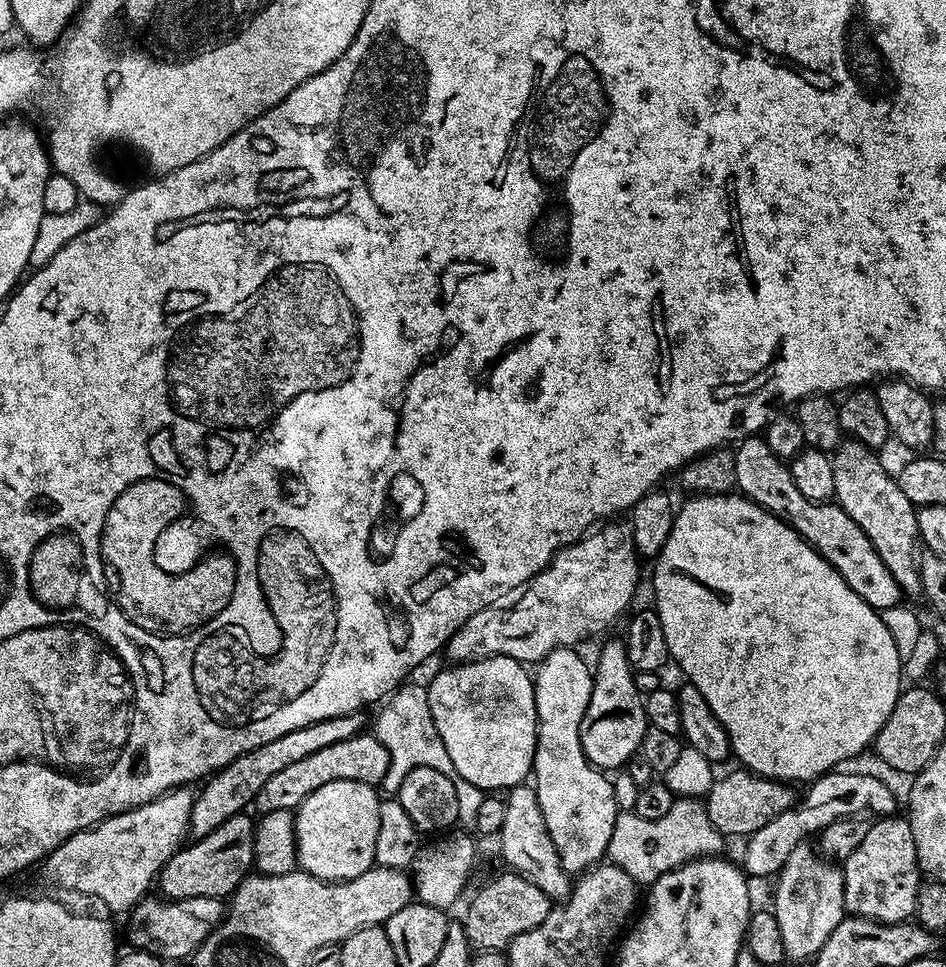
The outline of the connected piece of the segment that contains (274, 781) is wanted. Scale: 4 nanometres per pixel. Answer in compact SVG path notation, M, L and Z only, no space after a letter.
M361 734L354 738L346 738L342 742L334 742L334 746L326 746L326 750L318 750L299 762L293 762L286 766L279 774L274 774L258 790L254 801L257 813L263 814L270 810L295 810L300 803L318 786L326 786L326 782L338 782L339 780L353 780L373 786L379 785L380 779L386 774L386 766L390 764L390 756L386 746L378 742L375 734Z

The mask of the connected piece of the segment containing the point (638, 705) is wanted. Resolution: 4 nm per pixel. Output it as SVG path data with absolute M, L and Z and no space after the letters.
M621 639L604 643L593 667L590 702L580 727L584 756L597 768L609 770L636 756L648 727L643 693L634 685L635 673Z

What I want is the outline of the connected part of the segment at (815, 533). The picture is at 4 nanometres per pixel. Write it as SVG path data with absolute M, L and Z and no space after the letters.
M763 435L747 436L735 445L734 451L736 488L743 495L767 512L773 512L781 520L787 520L788 525L805 542L818 550L826 562L830 562L830 566L842 574L842 578L846 578L846 586L850 586L850 590L854 590L854 594L858 594L858 598L865 600L870 607L883 610L895 608L901 603L902 593L898 582L894 582L894 574L886 570L886 562L878 558L878 550L874 550L870 538L866 538L858 522L854 522L846 510L842 510L835 502L806 498L806 494L794 486L791 467L772 453Z

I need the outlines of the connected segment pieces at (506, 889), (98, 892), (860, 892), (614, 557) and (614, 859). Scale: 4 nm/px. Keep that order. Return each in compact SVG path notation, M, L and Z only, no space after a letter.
M504 870L501 876L496 876L472 901L468 904L468 913L462 917L464 925L464 933L469 944L476 950L504 950L510 942L514 942L514 938L518 934L526 934L530 930L534 930L534 926L538 926L542 922L546 922L548 913L554 907L553 901L548 896L538 890L538 886L534 886L534 882L527 880L525 876L519 876L517 872Z
M191 787L173 788L171 792L146 806L126 810L117 816L107 816L93 828L87 828L66 838L62 846L45 856L42 861L45 878L68 892L81 892L84 896L93 896L94 899L101 900L112 912L127 913L149 895L148 887L151 884L153 887L168 859L182 847L188 836L188 819L192 813L193 799L194 792Z
M893 814L869 823L866 838L862 838L858 850L843 861L842 867L845 913L864 916L879 924L902 924L915 917L922 873L916 863L914 834L903 815Z
M620 522L605 523L573 544L567 544L534 579L527 580L522 586L502 594L502 598L498 598L490 606L478 610L478 614L471 616L448 639L446 653L448 652L449 661L465 664L467 660L505 656L514 658L525 666L532 666L555 648L576 646L579 645L579 640L588 640L591 636L606 631L624 611L629 611L628 603L636 592L642 564L641 557L636 554L631 527L627 523L616 523Z
M678 798L674 802L674 806L670 806L670 811L657 820L638 818L635 811L621 811L614 822L614 834L610 834L606 856L611 863L626 870L626 874L630 874L630 878L634 878L637 885L650 886L662 874L674 872L692 860L715 857L719 853L716 851L723 844L726 844L725 837L721 836L719 830L714 826L714 822L710 822L704 809L704 800Z

